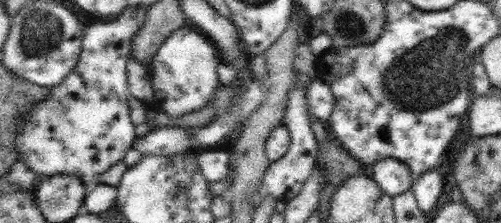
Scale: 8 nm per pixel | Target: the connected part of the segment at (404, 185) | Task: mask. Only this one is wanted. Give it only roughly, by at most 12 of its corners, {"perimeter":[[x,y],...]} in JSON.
{"perimeter":[[392,156],[366,172],[390,198],[414,184],[408,164]]}

